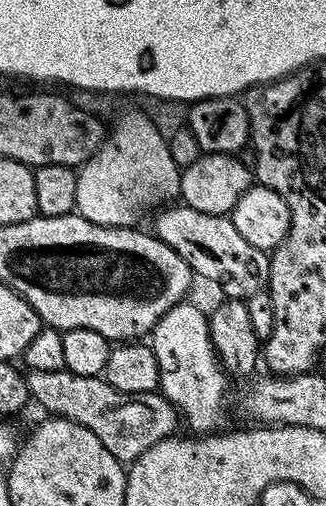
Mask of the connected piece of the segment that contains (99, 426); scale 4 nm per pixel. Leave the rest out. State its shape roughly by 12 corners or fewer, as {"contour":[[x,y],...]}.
{"contour":[[28,370],[49,415],[90,428],[131,464],[177,433],[164,395],[103,377]]}

